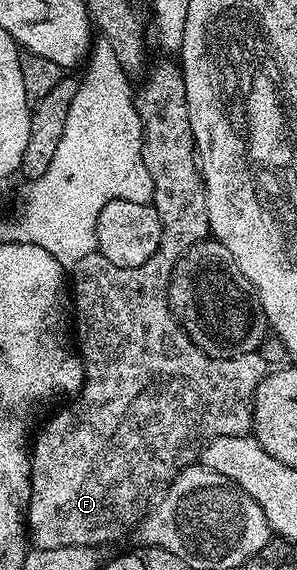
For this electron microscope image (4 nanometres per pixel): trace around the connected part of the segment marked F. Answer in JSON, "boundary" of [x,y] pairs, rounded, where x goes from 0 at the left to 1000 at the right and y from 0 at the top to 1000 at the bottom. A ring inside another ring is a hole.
{"boundary":[[[559,107],[532,114],[478,142],[478,151],[461,151],[451,163],[451,186],[478,211],[478,277],[485,293],[498,293],[498,307],[512,307],[519,323],[515,363],[539,377],[539,426],[498,454],[498,461],[471,461],[471,468],[391,468],[391,461],[364,461],[350,447],[327,440],[283,447],[269,461],[242,468],[242,570],[263,577],[263,605],[256,598],[256,618],[276,628],[276,642],[290,653],[290,663],[276,674],[276,684],[256,693],[253,707],[239,718],[209,718],[141,753],[128,775],[111,775],[101,788],[101,888],[88,893],[81,909],[94,923],[94,949],[118,963],[172,963],[175,960],[242,960],[246,956],[313,956],[347,960],[370,956],[380,949],[411,949],[424,940],[441,940],[444,930],[478,912],[508,877],[505,863],[549,847],[586,842],[589,833],[613,823],[633,821],[670,807],[680,782],[710,774],[717,767],[825,767],[845,758],[855,742],[855,695],[862,679],[896,663],[902,642],[899,628],[879,618],[825,619],[791,626],[704,626],[687,614],[660,609],[660,602],[613,577],[613,568],[586,558],[572,544],[572,526],[559,523],[559,512],[572,502],[572,484],[609,454],[613,446],[640,437],[667,423],[697,421],[707,409],[700,391],[700,356],[694,337],[680,319],[680,304],[667,298],[667,277],[653,272],[653,239],[646,223],[633,216],[633,181],[620,167],[620,139],[613,123],[596,112]]]}

